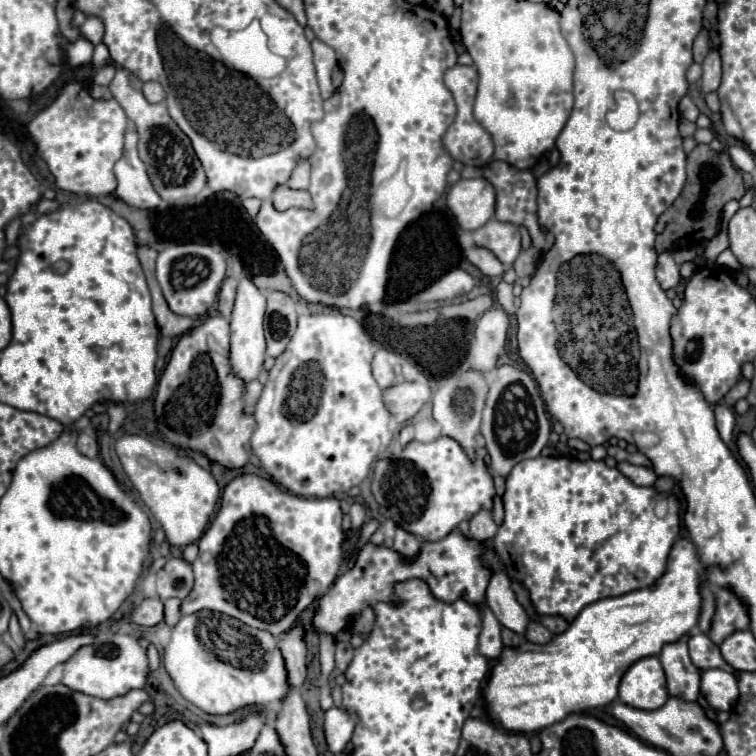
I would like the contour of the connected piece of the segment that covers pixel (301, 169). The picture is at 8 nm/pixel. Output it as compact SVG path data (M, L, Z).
M302 161L294 169L294 173L292 173L292 177L288 179L286 185L290 189L308 189L310 187L310 163L308 161Z

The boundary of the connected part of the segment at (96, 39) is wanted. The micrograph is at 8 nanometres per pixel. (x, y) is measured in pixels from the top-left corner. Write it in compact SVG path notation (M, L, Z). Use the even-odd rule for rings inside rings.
M88 17L86 23L80 27L80 35L84 39L88 39L92 45L98 45L102 41L102 35L104 35L104 25L100 19L96 17Z

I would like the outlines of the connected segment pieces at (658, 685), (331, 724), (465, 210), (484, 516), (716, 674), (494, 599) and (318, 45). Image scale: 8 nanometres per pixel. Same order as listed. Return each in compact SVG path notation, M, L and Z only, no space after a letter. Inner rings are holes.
M644 657L624 673L618 699L644 711L660 709L668 701L666 677L658 657Z
M332 707L332 709L326 711L324 733L326 733L328 749L334 755L338 755L338 753L342 753L346 749L356 723L358 723L356 713L348 713L342 707Z
M480 177L480 179L460 179L458 183L454 183L448 189L446 203L448 203L448 209L452 211L452 215L456 217L458 225L464 231L474 231L474 229L486 225L494 217L496 189L492 189L492 185L488 185L488 179L484 179L484 177Z
M480 509L472 519L470 519L470 537L478 541L488 541L496 535L498 525L492 519L492 513L488 509Z
M724 669L704 671L700 691L716 711L732 711L738 701L738 681Z
M488 553L486 561L494 569L492 581L490 581L488 591L486 591L488 607L492 609L492 613L496 615L496 619L500 621L502 627L506 627L506 629L510 629L510 631L514 631L518 635L524 635L526 629L528 629L528 621L530 621L526 609L518 603L518 599L516 599L516 595L514 595L514 591L510 587L510 579L506 577L504 567L496 559L496 555Z
M314 39L312 51L314 51L314 65L316 65L316 77L318 77L320 93L322 93L322 97L330 97L334 93L334 87L332 87L332 69L336 65L334 49L330 49L322 41Z

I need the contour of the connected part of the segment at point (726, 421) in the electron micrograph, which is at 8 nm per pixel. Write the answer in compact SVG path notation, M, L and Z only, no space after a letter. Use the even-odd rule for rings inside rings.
M716 405L716 429L726 445L732 443L732 433L734 433L734 411L728 405Z

